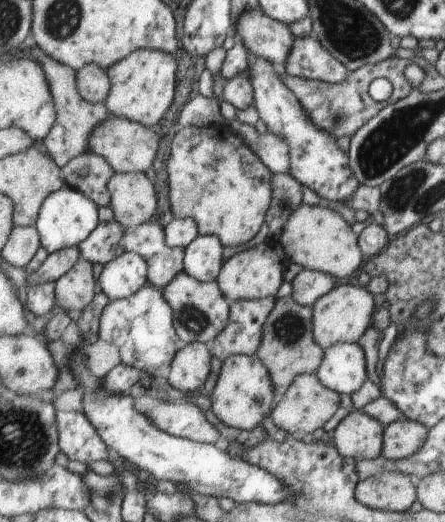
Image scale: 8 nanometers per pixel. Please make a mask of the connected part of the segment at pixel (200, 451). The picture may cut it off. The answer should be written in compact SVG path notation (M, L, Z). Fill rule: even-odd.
M76 346L67 357L67 367L81 389L81 413L93 425L111 454L133 463L156 482L172 488L181 486L183 489L191 489L199 496L215 499L227 497L235 504L255 502L277 505L295 499L295 491L287 483L258 465L249 463L241 452L230 457L226 451L216 449L213 444L201 444L171 436L155 428L145 414L133 409L130 396L107 392L102 379L94 377L88 371L88 360L83 346Z

